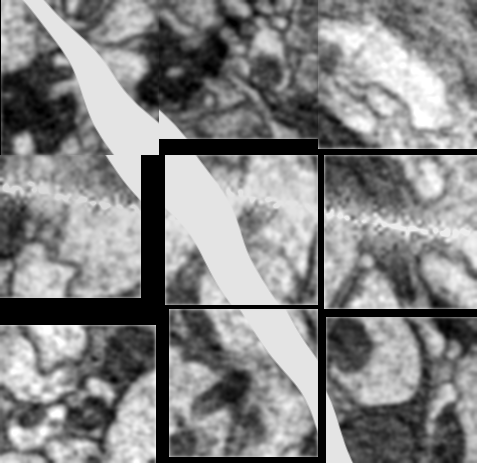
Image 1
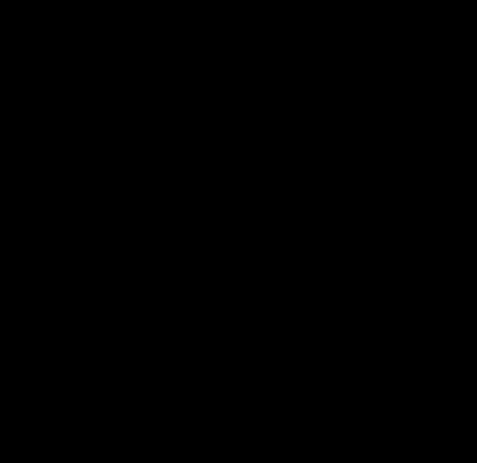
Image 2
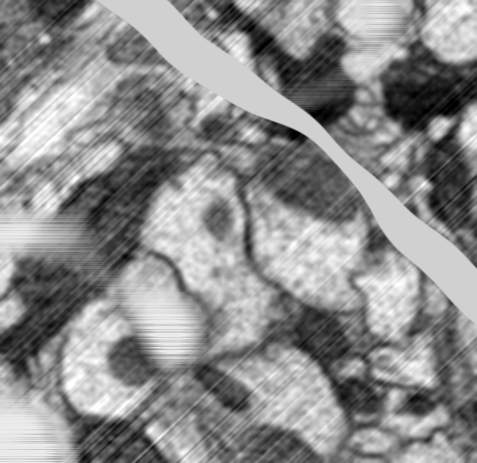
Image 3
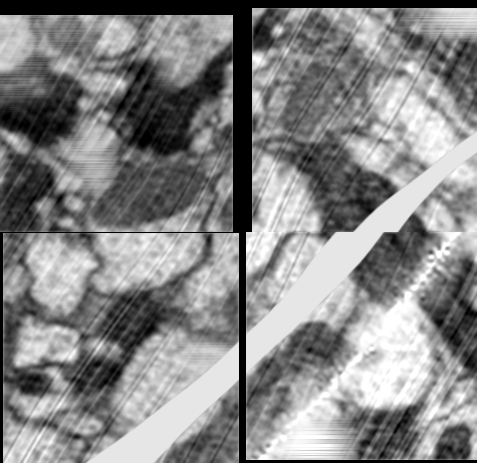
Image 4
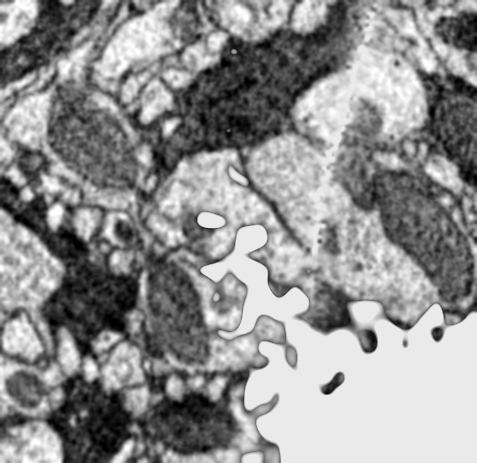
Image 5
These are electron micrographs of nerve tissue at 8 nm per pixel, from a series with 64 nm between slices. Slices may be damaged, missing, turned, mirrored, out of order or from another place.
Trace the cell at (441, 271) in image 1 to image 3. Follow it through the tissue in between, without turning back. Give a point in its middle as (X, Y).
(4, 314)

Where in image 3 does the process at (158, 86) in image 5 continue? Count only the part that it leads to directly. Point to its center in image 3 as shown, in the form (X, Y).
(99, 160)

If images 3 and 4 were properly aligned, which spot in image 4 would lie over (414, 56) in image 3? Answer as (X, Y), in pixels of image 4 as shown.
(40, 68)

